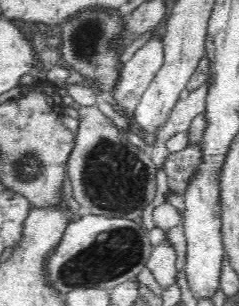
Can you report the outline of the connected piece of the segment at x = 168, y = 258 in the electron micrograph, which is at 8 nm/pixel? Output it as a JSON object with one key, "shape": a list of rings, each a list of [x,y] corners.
{"shape":[[[169,240],[162,244],[152,246],[149,258],[144,262],[145,268],[151,272],[153,280],[159,284],[159,288],[166,290],[175,284],[175,264],[177,255]]]}

